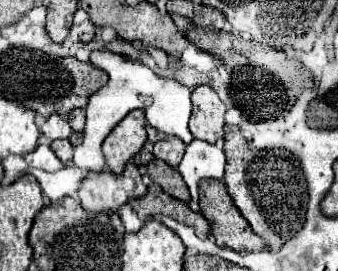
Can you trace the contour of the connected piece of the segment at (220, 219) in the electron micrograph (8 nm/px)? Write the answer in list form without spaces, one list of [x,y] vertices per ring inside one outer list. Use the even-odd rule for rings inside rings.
[[[202,180],[202,184],[200,184],[200,212],[210,222],[210,232],[216,238],[218,246],[226,246],[236,252],[258,252],[264,248],[264,244],[260,244],[260,236],[250,232],[250,224],[246,224],[246,218],[242,218],[238,208],[234,206],[230,194],[226,192],[224,180]]]

